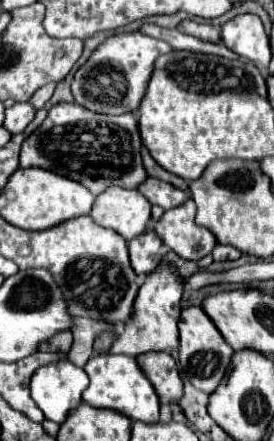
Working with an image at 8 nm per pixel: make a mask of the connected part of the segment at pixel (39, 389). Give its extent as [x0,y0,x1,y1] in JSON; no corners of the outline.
[30,360,88,424]

